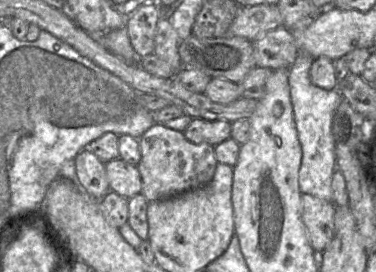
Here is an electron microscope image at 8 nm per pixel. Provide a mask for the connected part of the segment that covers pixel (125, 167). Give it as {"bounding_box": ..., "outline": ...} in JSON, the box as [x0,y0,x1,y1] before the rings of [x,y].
{"bounding_box":[105,158,142,199],"outline":[[[121,158],[105,163],[110,191],[130,199],[141,193],[142,179],[137,166]]]}

